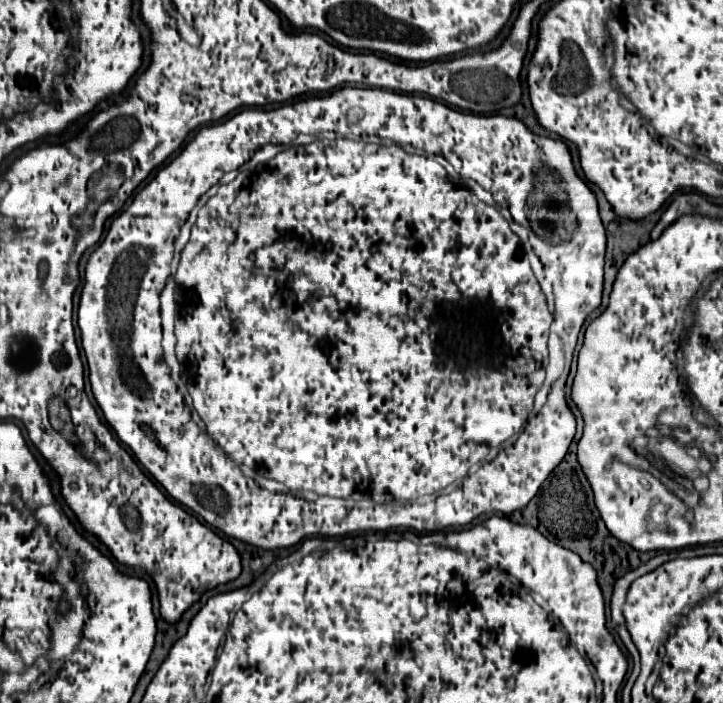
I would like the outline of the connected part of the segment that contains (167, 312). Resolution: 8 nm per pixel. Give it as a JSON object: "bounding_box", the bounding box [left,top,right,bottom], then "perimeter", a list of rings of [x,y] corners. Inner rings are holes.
{"bounding_box":[78,87,606,549],"perimeter":[[[342,87],[342,88],[340,88],[340,91],[336,91],[336,93],[332,93],[332,95],[324,95],[324,97],[309,97],[309,98],[306,98],[306,99],[302,99],[302,100],[299,100],[299,101],[298,101],[298,102],[296,102],[296,103],[292,103],[292,105],[286,105],[286,104],[284,104],[284,105],[282,105],[282,106],[281,106],[281,107],[278,107],[278,109],[272,109],[272,110],[270,110],[270,111],[263,111],[263,110],[262,110],[262,109],[257,109],[257,108],[256,108],[256,109],[253,109],[253,108],[251,108],[251,107],[248,107],[248,108],[244,108],[244,109],[242,109],[242,110],[240,110],[240,112],[237,112],[237,113],[236,113],[236,114],[235,114],[235,115],[234,115],[234,116],[233,116],[233,117],[230,117],[230,118],[229,118],[229,119],[226,119],[226,121],[224,121],[224,123],[218,123],[218,125],[206,125],[206,127],[202,127],[202,129],[200,129],[200,131],[198,131],[198,133],[196,133],[196,137],[194,137],[194,139],[192,139],[192,141],[190,141],[190,143],[188,143],[188,145],[186,145],[186,147],[184,147],[184,149],[182,149],[182,153],[180,153],[180,155],[178,155],[178,157],[176,157],[176,159],[174,159],[174,161],[170,161],[170,163],[168,163],[168,165],[166,165],[166,167],[162,167],[162,169],[160,169],[160,171],[158,171],[158,173],[156,173],[156,175],[154,175],[154,179],[152,179],[152,181],[150,181],[150,183],[148,183],[148,185],[146,185],[146,187],[144,187],[144,189],[142,189],[142,191],[140,191],[140,193],[138,193],[138,195],[136,195],[136,197],[134,197],[134,201],[132,201],[132,203],[130,203],[130,205],[128,205],[128,207],[126,207],[126,209],[124,209],[124,211],[122,211],[122,213],[120,213],[120,215],[118,215],[118,217],[116,217],[116,219],[114,219],[114,221],[112,221],[112,225],[110,225],[110,231],[108,231],[108,235],[106,235],[106,237],[104,237],[104,241],[102,241],[102,243],[100,243],[100,245],[98,245],[98,249],[94,249],[94,253],[92,253],[92,255],[90,255],[90,259],[88,259],[88,265],[86,265],[86,283],[84,283],[84,289],[82,289],[82,295],[80,295],[80,307],[78,307],[78,327],[80,327],[80,339],[82,339],[82,347],[84,347],[84,353],[86,353],[86,361],[88,361],[88,371],[90,371],[90,375],[88,375],[88,377],[90,377],[90,383],[92,383],[92,393],[94,393],[94,399],[96,399],[96,403],[98,403],[98,405],[100,405],[100,409],[102,409],[102,413],[104,413],[104,419],[106,419],[106,422],[107,422],[107,424],[108,424],[108,426],[110,426],[110,427],[111,427],[111,429],[112,429],[112,430],[113,430],[113,431],[114,431],[114,433],[115,433],[115,434],[116,434],[116,436],[117,436],[117,438],[118,438],[118,440],[119,440],[119,441],[120,441],[120,442],[121,442],[121,443],[126,443],[126,445],[127,445],[127,446],[128,446],[128,447],[130,447],[130,449],[132,449],[132,453],[134,453],[134,455],[136,455],[136,459],[138,459],[138,461],[140,461],[140,463],[142,463],[142,465],[144,465],[144,467],[146,467],[146,469],[148,469],[148,471],[150,471],[150,475],[152,475],[152,477],[154,477],[154,479],[156,479],[156,481],[158,481],[158,483],[160,483],[160,485],[162,485],[162,487],[164,487],[164,489],[166,489],[166,493],[168,493],[168,495],[170,495],[170,497],[172,497],[172,499],[174,499],[174,501],[178,501],[178,503],[182,503],[182,505],[184,505],[184,507],[188,507],[188,509],[192,509],[192,511],[194,511],[194,513],[196,513],[196,515],[200,515],[200,517],[202,517],[202,519],[204,519],[204,521],[206,521],[206,523],[208,523],[208,525],[212,525],[212,527],[216,527],[216,529],[220,529],[220,531],[222,531],[222,533],[226,533],[226,535],[228,535],[228,537],[234,537],[234,539],[240,539],[240,541],[244,541],[244,543],[250,543],[250,545],[256,545],[256,547],[262,547],[262,549],[282,549],[282,547],[292,547],[292,545],[296,545],[296,543],[300,543],[300,541],[302,541],[302,539],[306,539],[306,537],[338,537],[338,535],[349,535],[349,534],[354,534],[354,533],[360,533],[360,532],[368,532],[368,531],[387,531],[387,530],[390,530],[390,529],[392,529],[392,527],[410,527],[410,529],[416,529],[416,531],[428,531],[428,533],[432,533],[432,531],[442,531],[442,529],[446,529],[446,527],[464,527],[464,525],[468,525],[468,523],[470,523],[470,521],[474,521],[474,519],[476,519],[476,517],[478,517],[478,515],[481,515],[481,514],[483,514],[483,513],[498,513],[498,514],[500,514],[500,513],[502,513],[502,514],[503,514],[503,515],[510,515],[510,514],[511,514],[511,513],[512,513],[512,511],[516,511],[516,509],[522,509],[522,507],[526,507],[526,505],[528,505],[528,503],[530,503],[530,499],[532,499],[532,497],[534,497],[534,495],[536,495],[536,493],[538,493],[538,489],[540,489],[540,485],[542,485],[542,483],[544,483],[544,479],[546,479],[546,477],[548,477],[548,475],[550,475],[550,473],[552,473],[552,469],[554,469],[554,467],[556,467],[556,465],[558,465],[558,463],[560,463],[560,461],[562,461],[562,457],[564,457],[564,455],[566,455],[566,453],[568,453],[568,445],[570,445],[570,443],[572,443],[572,439],[574,439],[574,431],[576,431],[576,417],[574,417],[574,413],[572,413],[572,409],[570,409],[570,407],[568,407],[568,403],[566,403],[566,395],[564,395],[564,387],[566,387],[566,379],[568,379],[568,373],[570,373],[570,368],[571,368],[571,363],[572,363],[572,359],[573,359],[573,353],[574,353],[574,350],[575,350],[575,347],[576,347],[576,344],[577,344],[577,341],[578,341],[578,333],[580,333],[580,329],[582,329],[582,325],[584,325],[584,321],[586,321],[586,317],[588,317],[588,315],[590,315],[590,313],[592,313],[592,311],[594,311],[594,309],[596,309],[596,307],[600,307],[600,301],[602,301],[602,285],[604,285],[604,277],[602,277],[602,275],[604,275],[604,273],[602,273],[602,269],[604,269],[604,249],[606,249],[606,231],[604,231],[604,225],[602,225],[602,221],[600,221],[600,215],[598,215],[598,203],[596,203],[596,197],[594,197],[594,193],[592,193],[592,191],[590,191],[590,187],[588,187],[588,185],[586,185],[586,183],[584,183],[584,181],[582,181],[582,179],[580,179],[580,177],[578,177],[578,175],[576,175],[576,171],[574,171],[574,165],[572,165],[572,155],[570,155],[570,151],[568,151],[568,147],[566,147],[566,143],[564,143],[564,141],[562,141],[562,139],[550,139],[550,137],[538,137],[538,135],[534,135],[534,133],[530,133],[530,131],[528,131],[528,129],[526,129],[526,125],[524,125],[524,123],[522,123],[522,121],[520,121],[520,119],[514,119],[514,117],[504,117],[504,115],[490,115],[490,117],[486,117],[486,115],[474,115],[474,113],[468,113],[468,111],[460,111],[460,109],[452,109],[452,107],[448,107],[448,105],[444,105],[444,103],[440,103],[440,101],[434,101],[434,99],[430,99],[430,97],[418,97],[418,95],[406,95],[406,93],[394,93],[394,91],[390,91],[390,90],[388,90],[388,91],[387,91],[387,90],[385,90],[385,89],[380,89],[380,88],[362,88],[362,87],[344,87],[344,88],[343,88],[343,87]],[[244,163],[246,163],[246,165],[247,165],[247,167],[248,167],[248,168],[249,168],[249,169],[250,169],[250,170],[251,170],[251,171],[240,171],[240,173],[238,173],[238,177],[236,177],[236,179],[234,179],[234,181],[230,181],[230,183],[228,183],[228,185],[219,185],[219,184],[217,184],[217,185],[216,185],[216,183],[218,183],[218,181],[220,181],[220,179],[222,179],[222,177],[224,177],[224,175],[226,175],[226,173],[228,173],[228,171],[234,171],[234,169],[240,169],[240,167],[242,167],[242,165],[244,165]],[[540,167],[546,167],[546,169],[548,169],[548,171],[552,171],[552,173],[554,173],[554,177],[556,177],[556,179],[558,179],[558,181],[562,181],[562,183],[564,183],[564,191],[566,191],[566,195],[568,195],[568,205],[570,205],[570,209],[572,209],[572,211],[574,211],[574,213],[576,213],[576,217],[578,217],[578,229],[576,229],[576,221],[572,221],[572,215],[570,215],[570,211],[568,211],[568,209],[566,209],[566,211],[562,211],[562,207],[564,207],[564,191],[562,191],[562,189],[560,189],[560,185],[558,185],[558,183],[556,183],[556,181],[554,181],[554,179],[552,179],[552,177],[550,177],[550,175],[544,175],[544,177],[542,177],[542,179],[540,179],[540,181],[538,181],[538,183],[536,183],[536,187],[534,187],[534,177],[536,177],[536,173],[538,173],[538,169],[540,169]],[[455,169],[456,169],[456,171],[458,171],[458,173],[460,173],[460,175],[462,175],[462,177],[466,177],[466,179],[474,179],[474,181],[478,181],[478,183],[480,183],[480,185],[482,185],[482,187],[484,187],[484,189],[486,189],[486,191],[490,191],[490,193],[492,193],[492,197],[494,197],[494,201],[496,201],[496,203],[498,203],[498,205],[502,205],[502,207],[524,207],[524,203],[526,203],[526,197],[528,197],[528,195],[530,195],[530,197],[528,197],[528,205],[526,205],[526,209],[528,209],[528,221],[530,221],[530,227],[532,227],[532,231],[534,231],[534,233],[536,233],[536,235],[538,235],[538,237],[540,237],[540,241],[538,241],[538,239],[534,239],[534,241],[532,241],[532,243],[534,243],[534,253],[536,253],[536,255],[538,255],[538,257],[537,257],[537,256],[536,256],[536,255],[535,255],[535,254],[534,254],[534,253],[533,253],[533,251],[532,251],[532,250],[531,250],[531,249],[530,249],[530,248],[527,248],[527,251],[526,251],[526,253],[520,253],[520,251],[522,251],[522,247],[520,247],[520,239],[518,239],[518,237],[516,237],[516,235],[514,235],[514,233],[512,233],[512,231],[510,231],[510,227],[508,227],[508,223],[506,223],[506,221],[504,221],[504,219],[502,219],[502,215],[500,215],[500,213],[498,213],[498,211],[496,211],[496,209],[494,209],[494,207],[490,207],[490,205],[484,205],[484,203],[482,203],[482,201],[480,201],[480,199],[478,199],[478,197],[476,197],[476,195],[474,195],[474,193],[472,193],[472,191],[470,191],[470,189],[468,189],[468,187],[466,187],[466,185],[464,185],[464,183],[462,183],[462,181],[454,181],[454,179],[450,179],[450,178],[455,178],[455,177],[458,177],[458,174],[457,174],[457,173],[456,173],[456,172],[455,172]],[[560,225],[564,225],[564,227],[566,227],[566,229],[564,229],[564,231],[574,231],[574,229],[576,229],[576,235],[574,235],[574,239],[570,239],[570,241],[568,241],[568,243],[562,243],[562,241],[564,241],[564,239],[556,239],[556,227],[558,227],[558,229],[560,229]],[[182,367],[186,367],[186,379],[188,379],[188,392],[187,392],[187,381],[186,381],[186,380],[184,380],[184,378],[182,378],[182,377],[181,377],[181,371],[182,371]],[[185,392],[186,392],[186,393],[187,393],[187,394],[188,394],[188,393],[190,393],[190,395],[192,395],[192,401],[193,401],[193,405],[192,405],[192,407],[193,407],[193,409],[192,409],[192,410],[190,410],[190,407],[188,407],[188,405],[186,405],[186,403],[184,403],[184,395],[185,395]],[[144,424],[147,424],[147,425],[149,425],[149,426],[150,426],[150,427],[152,427],[152,429],[154,429],[154,433],[156,433],[156,443],[152,443],[152,440],[151,440],[151,439],[150,439],[150,438],[149,438],[149,437],[147,437],[147,436],[146,436],[146,435],[145,435],[145,434],[144,434],[144,432],[143,432],[143,431],[142,431],[142,426],[143,426],[143,425],[144,425]]]}

